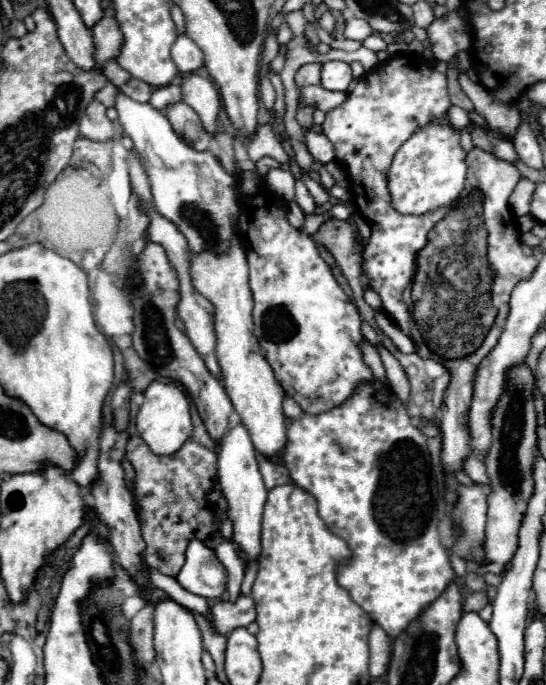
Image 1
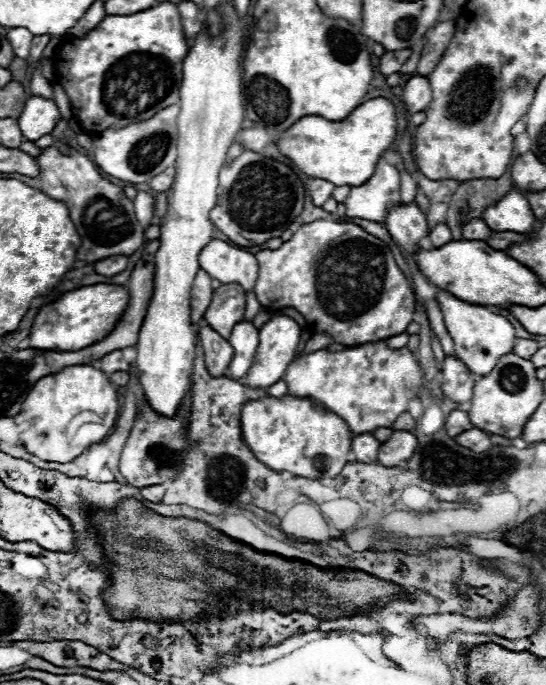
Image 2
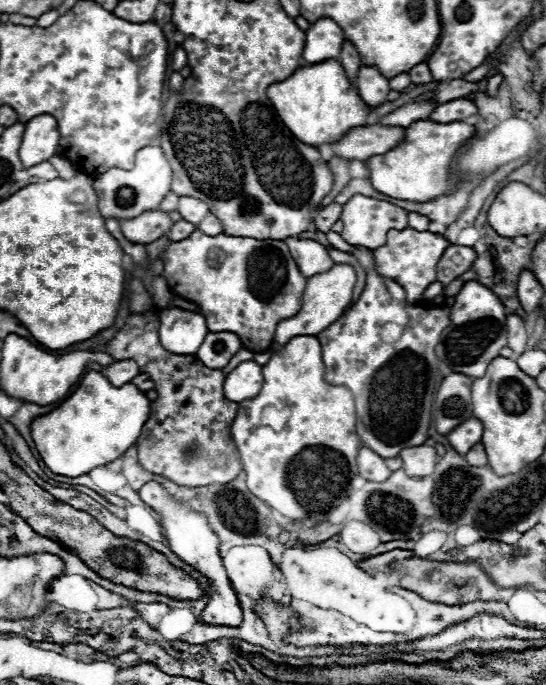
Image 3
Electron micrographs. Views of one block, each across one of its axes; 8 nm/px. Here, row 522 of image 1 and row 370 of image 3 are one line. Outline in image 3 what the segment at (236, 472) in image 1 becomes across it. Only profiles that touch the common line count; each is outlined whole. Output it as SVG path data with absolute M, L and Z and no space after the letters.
M254 360L238 364L224 380L224 394L232 402L254 398L262 388L262 366Z

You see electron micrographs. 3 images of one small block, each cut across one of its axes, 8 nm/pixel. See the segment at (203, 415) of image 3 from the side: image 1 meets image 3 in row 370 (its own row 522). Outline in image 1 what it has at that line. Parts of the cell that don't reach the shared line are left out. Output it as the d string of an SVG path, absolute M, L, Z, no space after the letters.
M130 436L126 444L126 458L136 470L134 496L140 504L138 520L142 526L146 550L144 560L150 568L176 576L184 564L184 552L190 540L208 540L220 528L220 514L216 506L206 498L206 492L218 478L216 452L186 440L184 446L170 456L156 456L140 436Z

